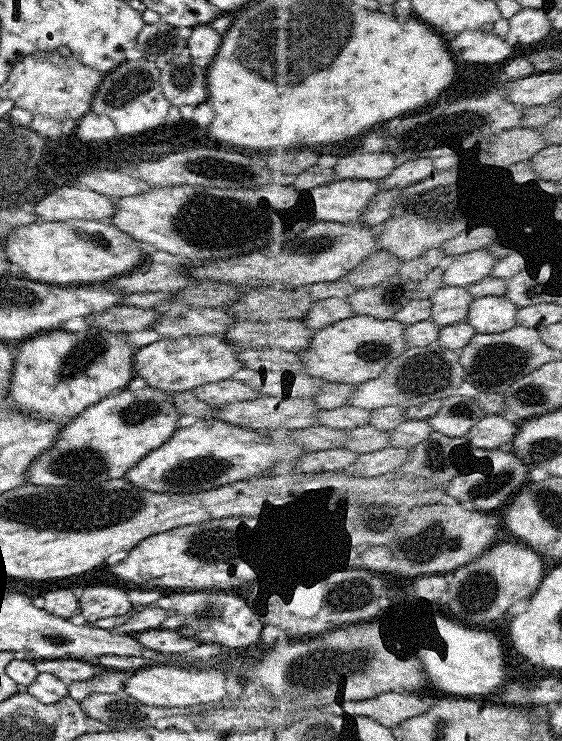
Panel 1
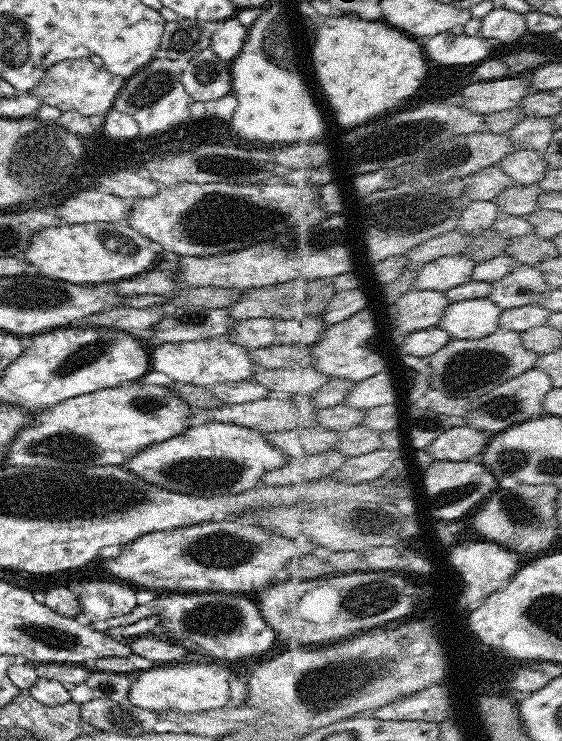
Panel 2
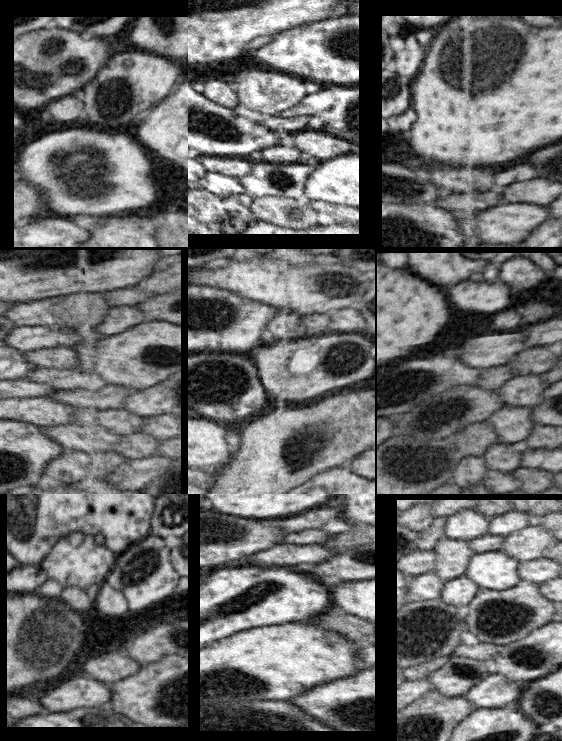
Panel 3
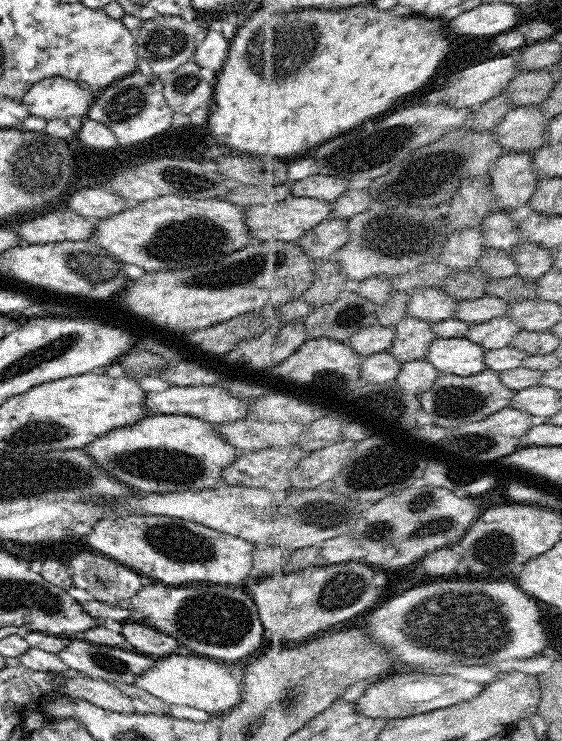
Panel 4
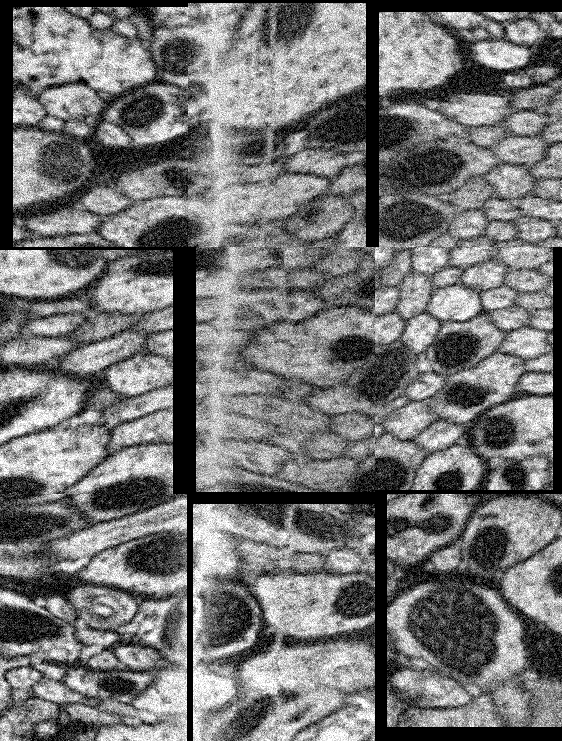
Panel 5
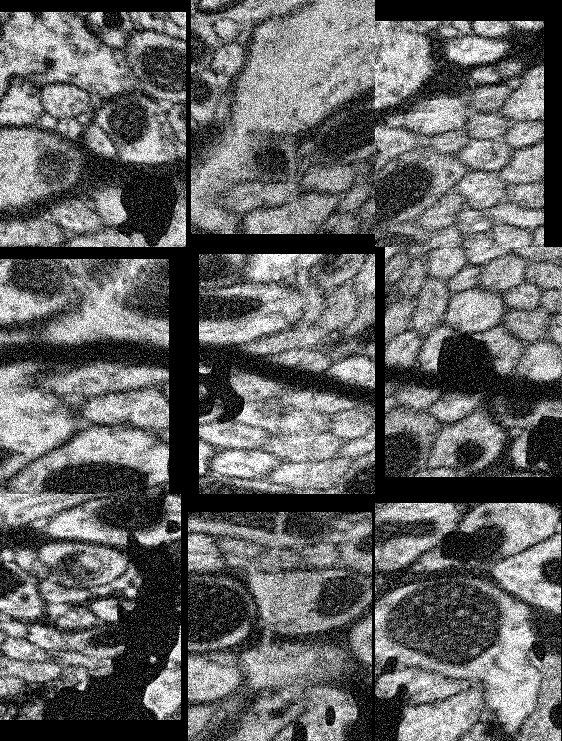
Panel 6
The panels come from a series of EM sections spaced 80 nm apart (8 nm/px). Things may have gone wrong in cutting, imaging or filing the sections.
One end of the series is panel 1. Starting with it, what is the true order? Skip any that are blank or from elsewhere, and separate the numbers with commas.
1, 2, 3, 4, 5, 6

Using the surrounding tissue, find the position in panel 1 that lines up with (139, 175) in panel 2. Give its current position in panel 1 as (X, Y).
(114, 172)

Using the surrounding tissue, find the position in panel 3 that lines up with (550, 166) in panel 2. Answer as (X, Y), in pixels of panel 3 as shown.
(544, 422)

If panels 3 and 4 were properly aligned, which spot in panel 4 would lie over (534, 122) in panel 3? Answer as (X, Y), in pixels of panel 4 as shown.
(332, 114)

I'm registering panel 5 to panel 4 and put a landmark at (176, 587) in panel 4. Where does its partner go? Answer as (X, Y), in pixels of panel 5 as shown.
(165, 599)

